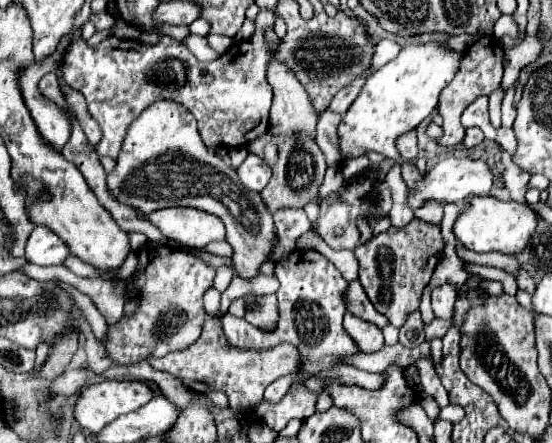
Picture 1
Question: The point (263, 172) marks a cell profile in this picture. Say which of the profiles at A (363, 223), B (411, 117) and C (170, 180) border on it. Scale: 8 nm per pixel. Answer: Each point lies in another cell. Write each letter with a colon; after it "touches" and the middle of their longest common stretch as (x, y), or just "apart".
A: apart
B: apart
C: touches (243, 184)

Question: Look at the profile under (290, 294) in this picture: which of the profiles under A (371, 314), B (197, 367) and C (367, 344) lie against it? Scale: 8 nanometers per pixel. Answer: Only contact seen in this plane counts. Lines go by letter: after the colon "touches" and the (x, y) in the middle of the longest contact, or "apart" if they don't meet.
A: touches (347, 295)
B: touches (256, 349)
C: touches (348, 332)

